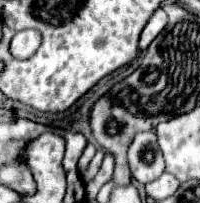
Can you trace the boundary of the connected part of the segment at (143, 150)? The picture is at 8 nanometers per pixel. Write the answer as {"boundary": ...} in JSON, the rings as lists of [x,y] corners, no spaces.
{"boundary":[[[155,131],[137,133],[137,137],[129,147],[129,167],[133,179],[137,179],[143,185],[157,179],[165,171]]]}

